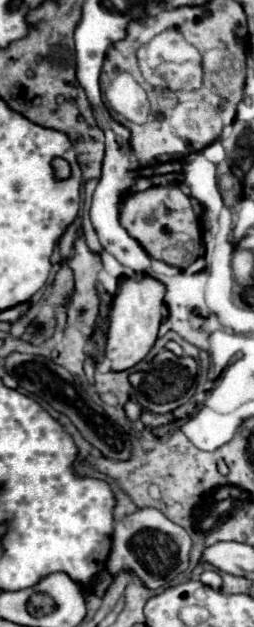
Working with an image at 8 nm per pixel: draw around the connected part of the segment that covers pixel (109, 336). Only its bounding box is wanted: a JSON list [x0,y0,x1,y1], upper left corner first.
[106,275,164,371]

